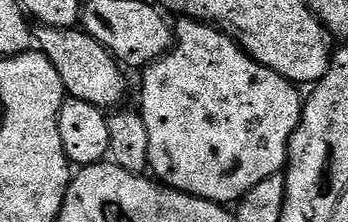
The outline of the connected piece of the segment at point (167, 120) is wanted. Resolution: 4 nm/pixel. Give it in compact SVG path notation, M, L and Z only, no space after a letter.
M182 18L179 23L179 26L173 27L173 46L166 51L162 58L156 59L145 67L142 74L146 75L142 78L140 113L144 120L144 128L148 128L148 160L150 161L148 170L163 186L169 186L171 190L179 190L181 194L191 194L219 204L234 204L245 194L252 192L252 188L256 188L256 184L260 184L260 180L268 180L268 176L283 173L290 141L302 119L304 94L303 91L298 91L301 89L295 83L272 72L272 68L257 62L230 35L225 34L217 26L211 26L208 22L197 22L195 18Z

